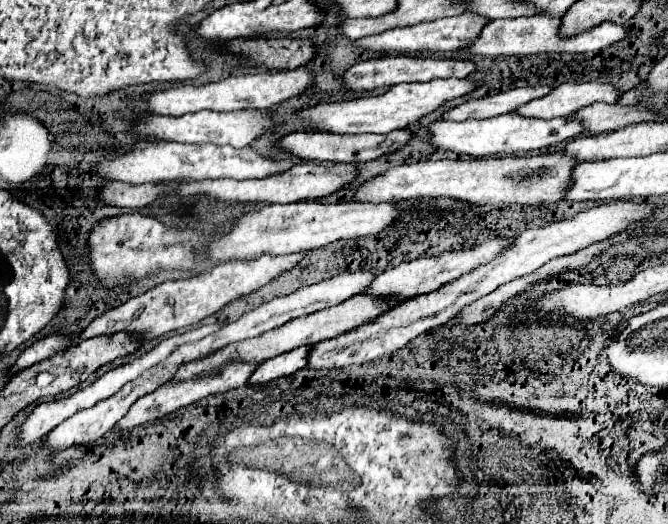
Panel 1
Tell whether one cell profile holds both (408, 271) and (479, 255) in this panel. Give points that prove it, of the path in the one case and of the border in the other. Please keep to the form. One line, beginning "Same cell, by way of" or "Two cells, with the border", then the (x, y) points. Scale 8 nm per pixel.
Same cell, by way of (435, 270)

